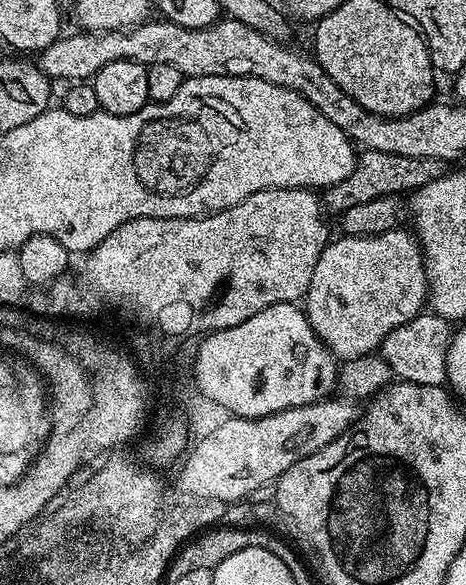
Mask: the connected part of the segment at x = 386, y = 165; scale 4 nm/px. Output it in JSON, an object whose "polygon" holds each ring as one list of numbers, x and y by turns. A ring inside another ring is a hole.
{"polygon":[[367,149,357,158,352,175,348,179,325,190,324,205,329,212,331,209,334,215,340,215,356,203,368,203,368,199,387,195,409,195,424,183,432,183,432,179,442,176,443,172,444,163,435,157,424,159,408,155,388,155,384,151]]}

